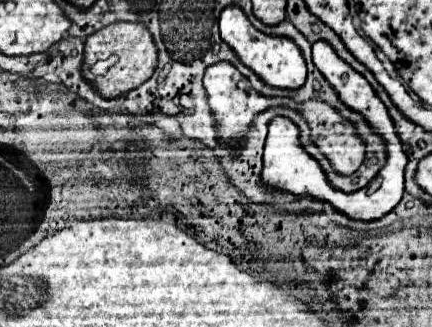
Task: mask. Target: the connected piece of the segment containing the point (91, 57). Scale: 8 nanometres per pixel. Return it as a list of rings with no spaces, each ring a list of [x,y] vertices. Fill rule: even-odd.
[[[112,23],[108,27],[102,27],[98,33],[90,35],[84,41],[84,61],[82,61],[82,77],[96,87],[96,91],[104,97],[104,99],[116,99],[116,97],[124,97],[128,91],[136,89],[138,85],[142,85],[144,81],[148,81],[156,69],[158,63],[158,49],[148,33],[148,29],[142,23]],[[110,55],[118,55],[116,65],[112,65],[106,75],[102,77],[94,77],[90,75],[90,65],[94,65],[100,59],[108,59]]]

